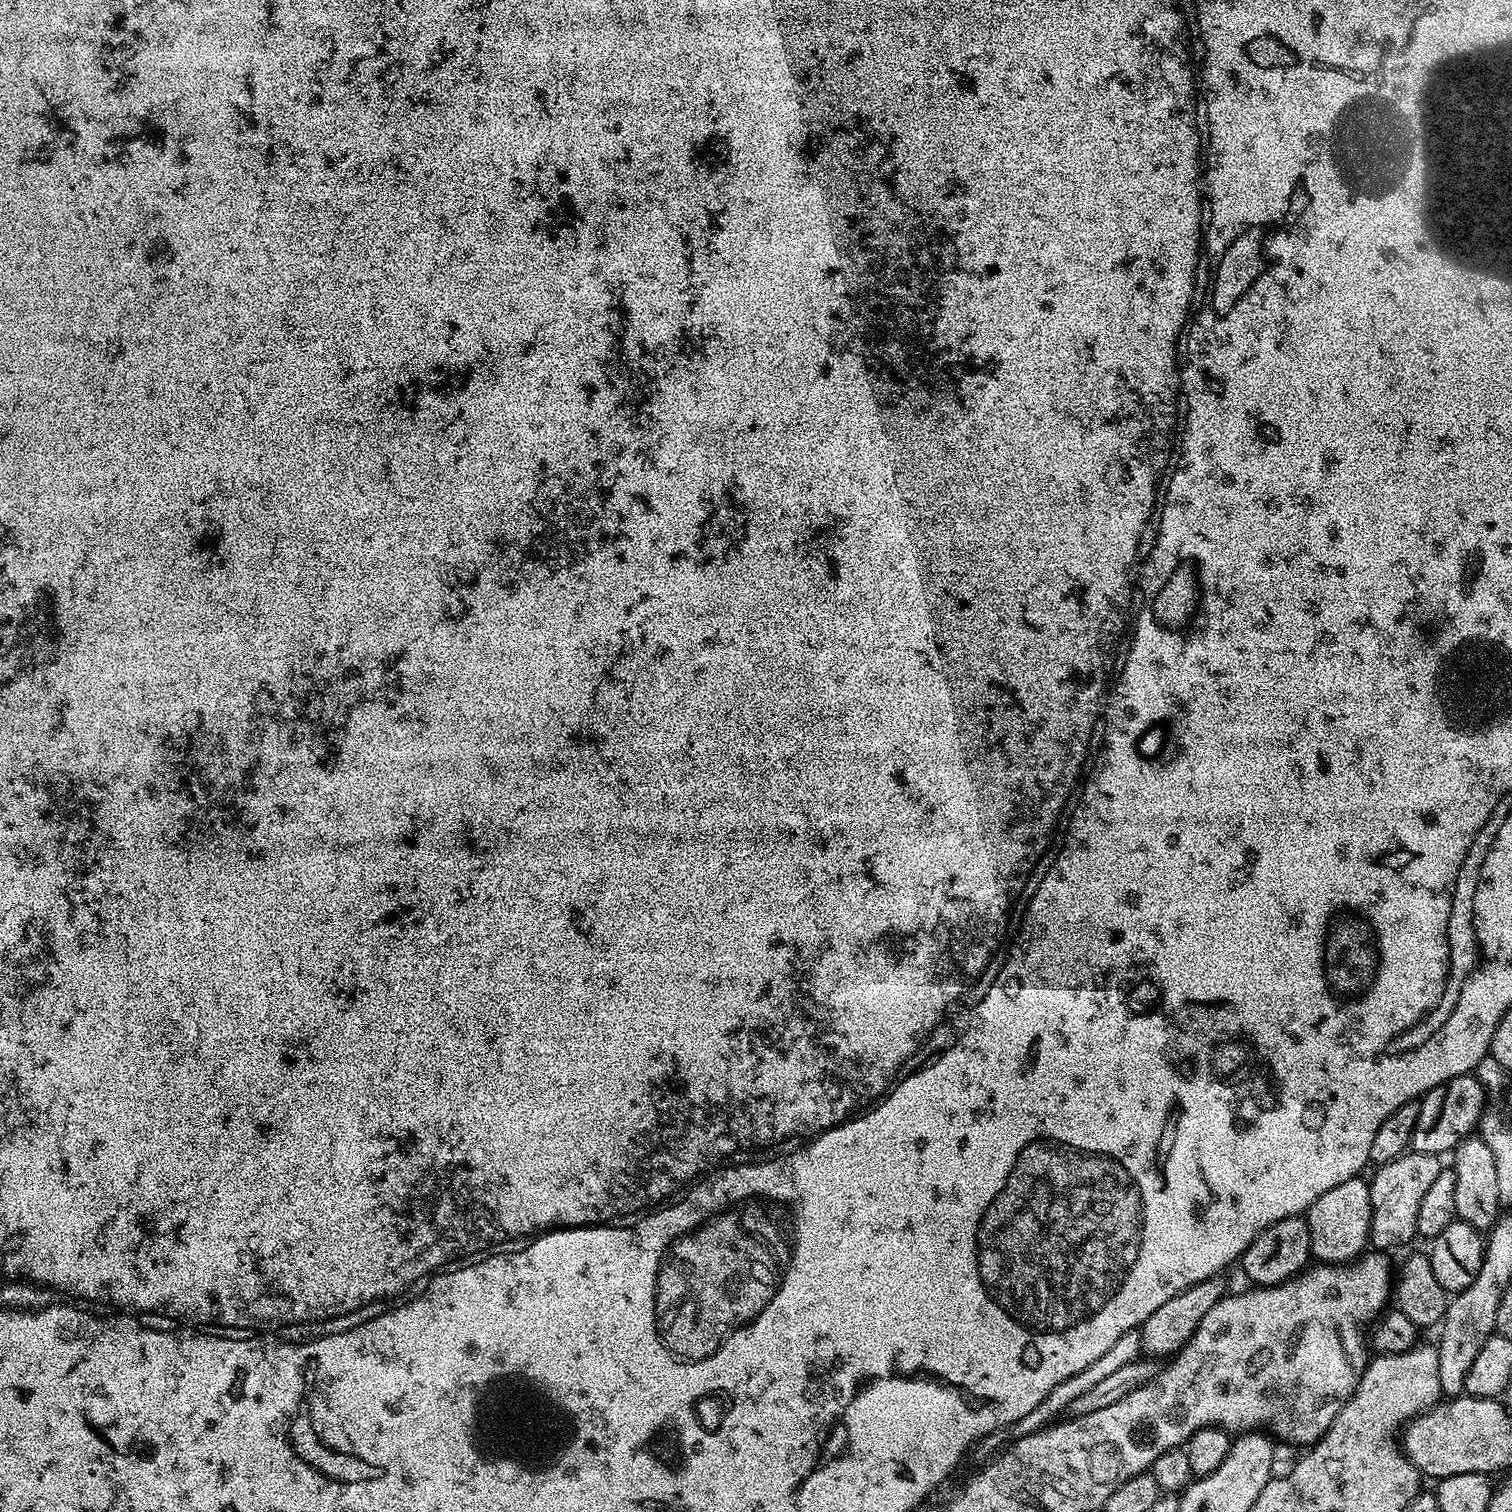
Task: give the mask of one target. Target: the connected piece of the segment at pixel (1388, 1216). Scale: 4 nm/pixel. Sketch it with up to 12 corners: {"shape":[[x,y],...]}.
{"shape":[[1407,1151],[1370,1176],[1376,1250],[1417,1239],[1442,1161]]}

